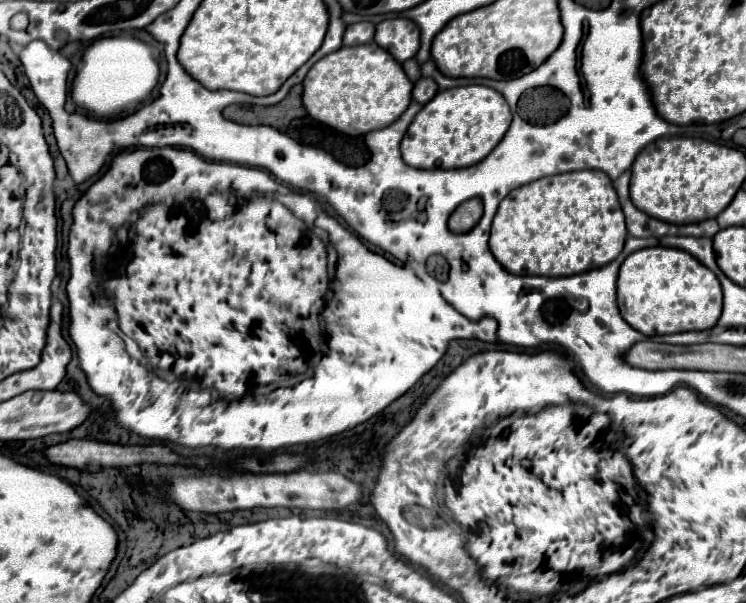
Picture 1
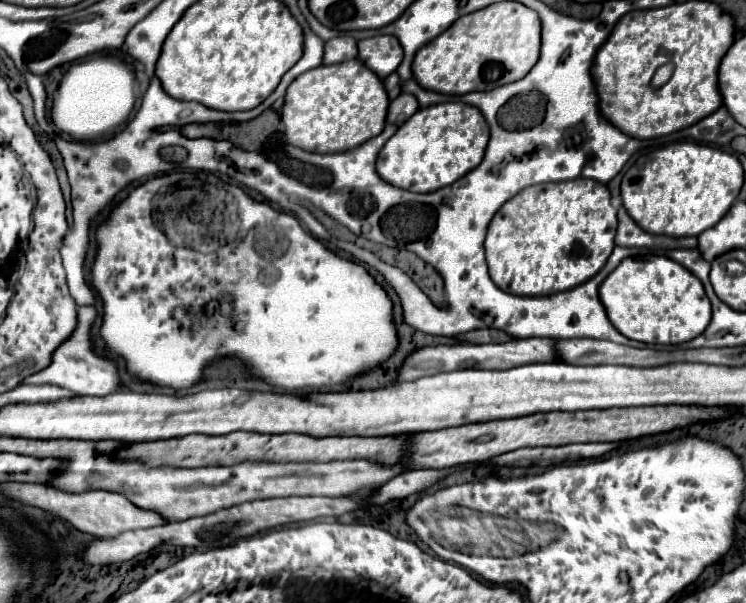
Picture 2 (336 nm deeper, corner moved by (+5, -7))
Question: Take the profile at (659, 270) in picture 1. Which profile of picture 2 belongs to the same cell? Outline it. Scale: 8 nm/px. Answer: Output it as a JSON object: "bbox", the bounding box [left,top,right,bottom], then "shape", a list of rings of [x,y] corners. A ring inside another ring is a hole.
{"bbox":[599,254,711,344],"shape":[[[643,254],[643,256],[633,256],[623,260],[611,276],[601,284],[599,290],[601,302],[607,310],[607,316],[611,324],[627,338],[643,342],[643,344],[683,344],[707,328],[711,320],[711,302],[705,296],[703,284],[681,264],[667,256],[655,256],[655,254]]]}

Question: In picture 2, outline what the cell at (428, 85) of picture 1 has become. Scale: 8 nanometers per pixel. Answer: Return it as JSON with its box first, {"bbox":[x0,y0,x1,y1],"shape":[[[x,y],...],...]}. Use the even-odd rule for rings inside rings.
{"bbox":[387,94,419,126],"shape":[[[399,94],[391,104],[389,104],[389,110],[387,110],[387,122],[389,124],[395,124],[395,126],[401,126],[407,118],[411,118],[411,114],[415,114],[419,108],[415,96],[411,94]]]}

